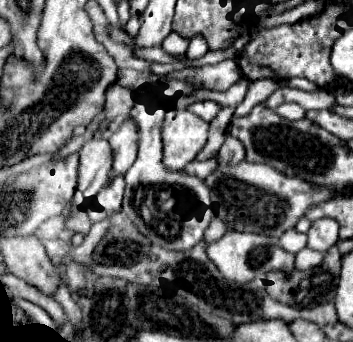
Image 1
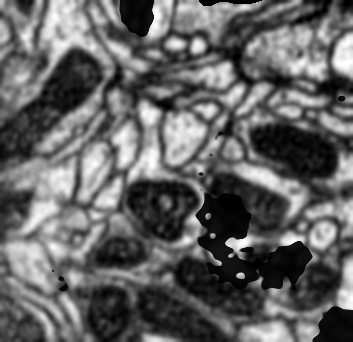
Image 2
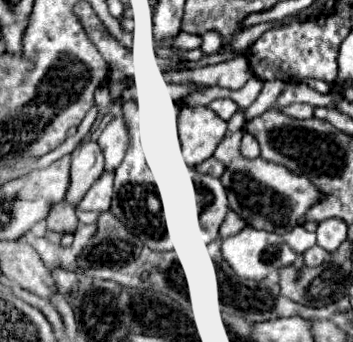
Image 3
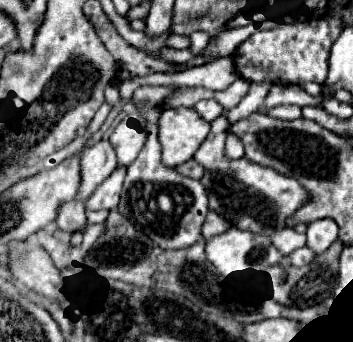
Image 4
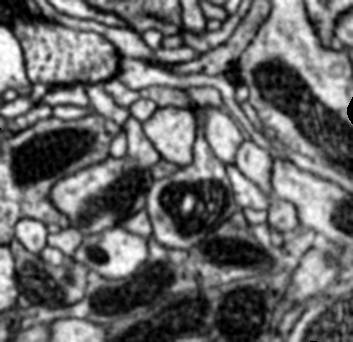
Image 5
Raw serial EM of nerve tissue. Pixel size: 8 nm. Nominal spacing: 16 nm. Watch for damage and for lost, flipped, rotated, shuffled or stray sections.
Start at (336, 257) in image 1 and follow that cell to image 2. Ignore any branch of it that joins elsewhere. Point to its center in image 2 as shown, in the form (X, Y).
(304, 288)

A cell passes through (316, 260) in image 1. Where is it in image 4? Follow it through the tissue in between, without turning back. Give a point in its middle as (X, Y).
(303, 256)

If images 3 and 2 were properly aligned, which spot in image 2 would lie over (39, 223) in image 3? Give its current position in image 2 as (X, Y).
(51, 222)

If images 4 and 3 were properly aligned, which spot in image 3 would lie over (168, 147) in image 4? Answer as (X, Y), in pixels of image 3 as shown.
(186, 145)

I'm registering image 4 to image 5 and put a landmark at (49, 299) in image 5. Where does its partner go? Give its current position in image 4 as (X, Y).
(303, 299)

